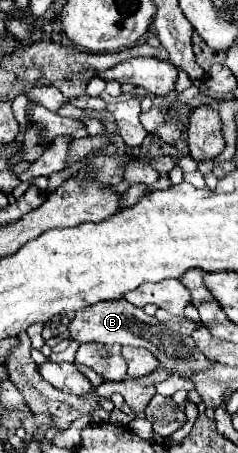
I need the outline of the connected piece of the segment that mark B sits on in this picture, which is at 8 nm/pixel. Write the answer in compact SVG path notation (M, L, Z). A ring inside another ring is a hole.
M115 300L115 302L99 302L95 306L87 306L75 314L75 318L69 322L71 338L77 344L87 342L99 342L99 344L121 344L121 346L143 346L151 350L163 368L177 372L183 370L183 378L187 378L187 370L203 370L203 366L213 366L199 350L195 350L195 344L191 336L183 336L179 332L169 330L163 326L157 318L145 314L141 308L131 306L127 300Z

